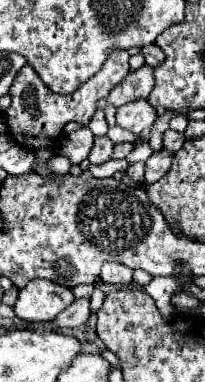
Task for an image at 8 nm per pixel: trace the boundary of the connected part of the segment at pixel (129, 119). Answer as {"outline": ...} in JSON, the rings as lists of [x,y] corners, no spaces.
{"outline":[[[135,100],[117,108],[117,124],[125,130],[131,130],[137,136],[145,128],[153,126],[155,120],[157,120],[157,112],[155,108],[151,108],[151,104],[147,104],[147,100]]]}

